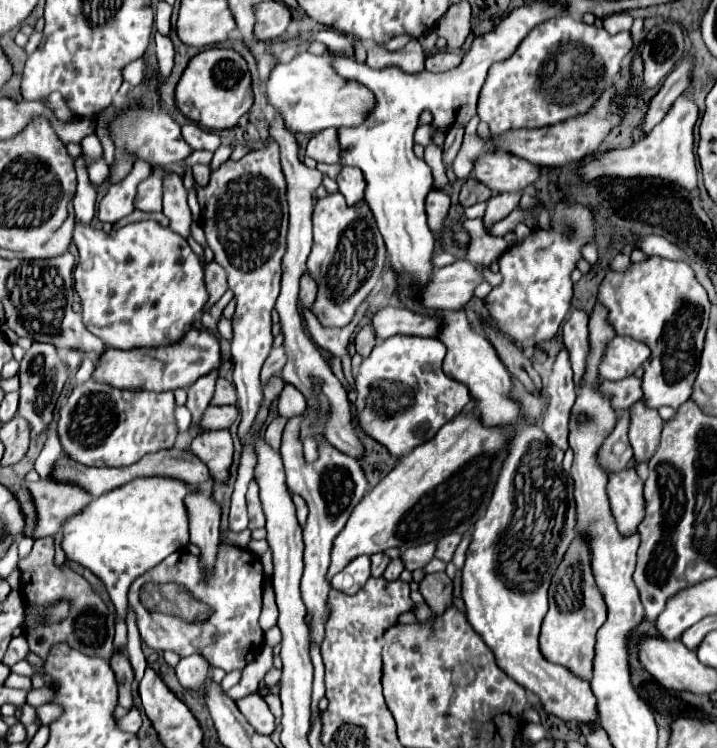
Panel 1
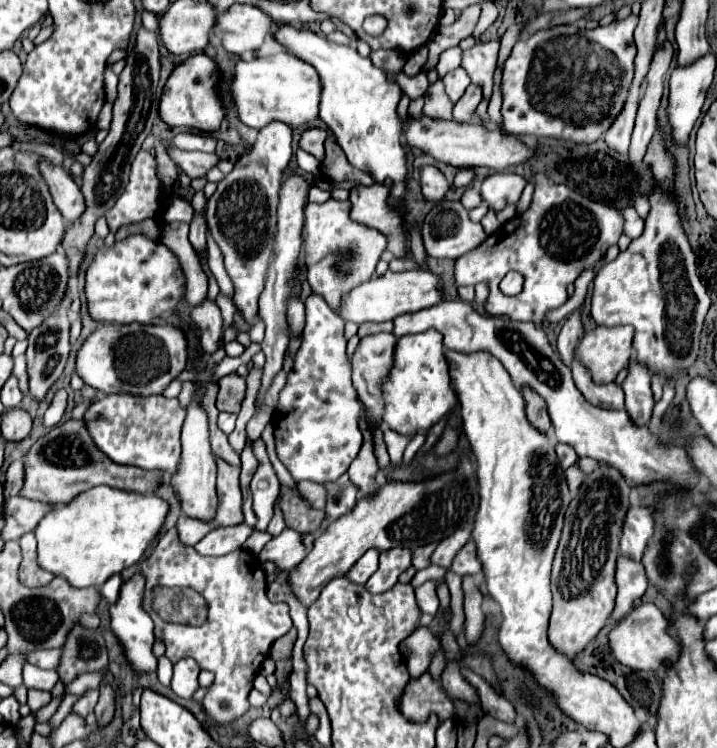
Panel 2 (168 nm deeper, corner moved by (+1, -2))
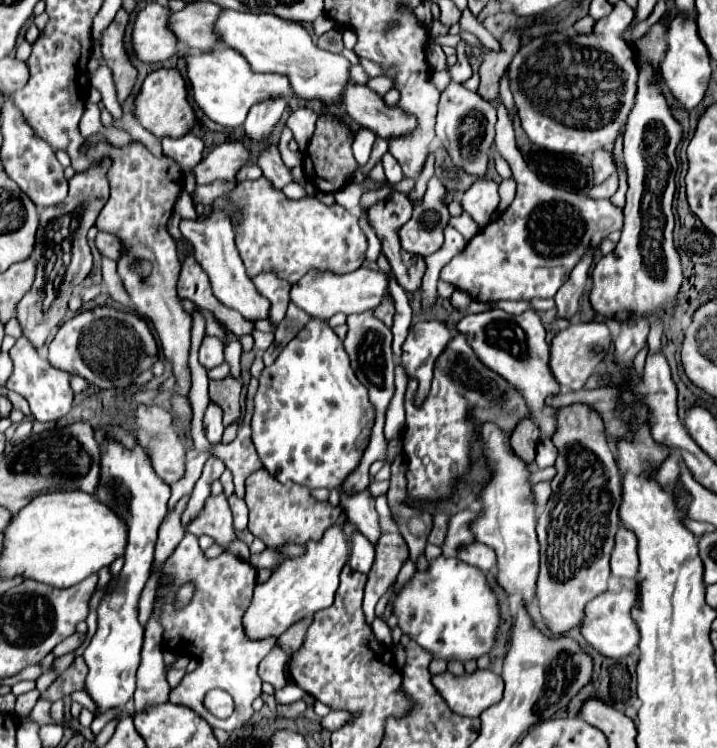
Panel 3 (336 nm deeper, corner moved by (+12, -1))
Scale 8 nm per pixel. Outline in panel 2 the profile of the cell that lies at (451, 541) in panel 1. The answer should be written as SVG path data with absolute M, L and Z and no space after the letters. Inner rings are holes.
M469 541L469 543L457 553L457 557L453 559L451 571L453 571L453 573L459 573L461 577L463 577L463 575L481 573L481 561L479 561L479 557L475 557L475 543L473 543L473 541Z

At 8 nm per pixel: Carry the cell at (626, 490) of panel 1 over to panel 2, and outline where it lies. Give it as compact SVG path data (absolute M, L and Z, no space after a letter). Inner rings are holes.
M631 507L625 517L623 535L621 535L621 553L641 563L643 549L647 547L653 535L653 519L647 507Z

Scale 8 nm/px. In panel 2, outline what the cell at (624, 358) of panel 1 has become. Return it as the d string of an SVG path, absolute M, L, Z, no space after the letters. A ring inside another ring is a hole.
M595 327L579 339L575 357L589 369L595 383L611 383L631 361L633 327Z

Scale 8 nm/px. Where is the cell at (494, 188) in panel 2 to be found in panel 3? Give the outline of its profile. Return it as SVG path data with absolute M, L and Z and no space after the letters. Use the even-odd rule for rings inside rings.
M478 178L464 194L462 208L476 220L478 226L486 226L492 220L500 202L498 184L488 178Z

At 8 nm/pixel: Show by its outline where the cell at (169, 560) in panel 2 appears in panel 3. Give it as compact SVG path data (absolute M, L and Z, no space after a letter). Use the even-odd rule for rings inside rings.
M186 534L182 542L174 548L170 558L158 566L152 564L150 570L158 574L156 594L160 592L162 586L170 586L170 592L164 594L164 602L160 608L160 624L164 628L162 632L164 650L186 654L198 660L198 668L186 674L180 686L176 686L170 692L170 702L192 708L212 728L222 728L226 732L240 728L240 724L244 724L252 716L252 700L262 694L262 680L256 676L256 666L276 644L272 636L262 640L248 638L242 624L242 616L250 606L252 590L256 586L256 568L252 568L250 562L234 554L220 554L218 558L210 560L200 550L198 538ZM184 584L192 584L194 594L186 606L178 608L176 592ZM212 688L222 688L234 698L234 714L230 718L218 720L212 714L208 714L206 708L202 706L204 694Z

